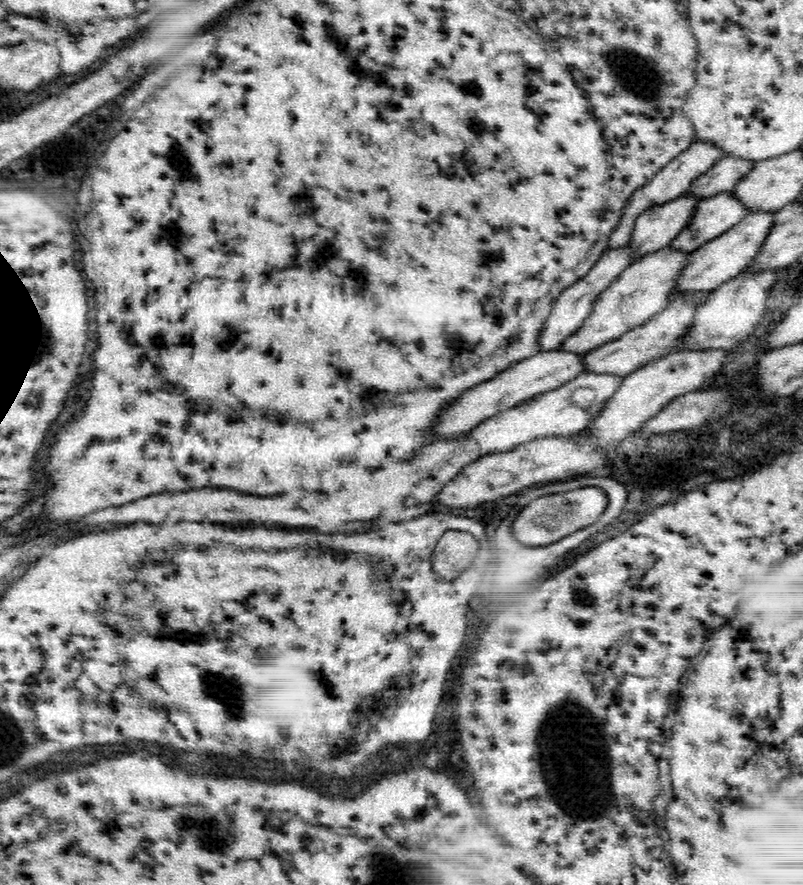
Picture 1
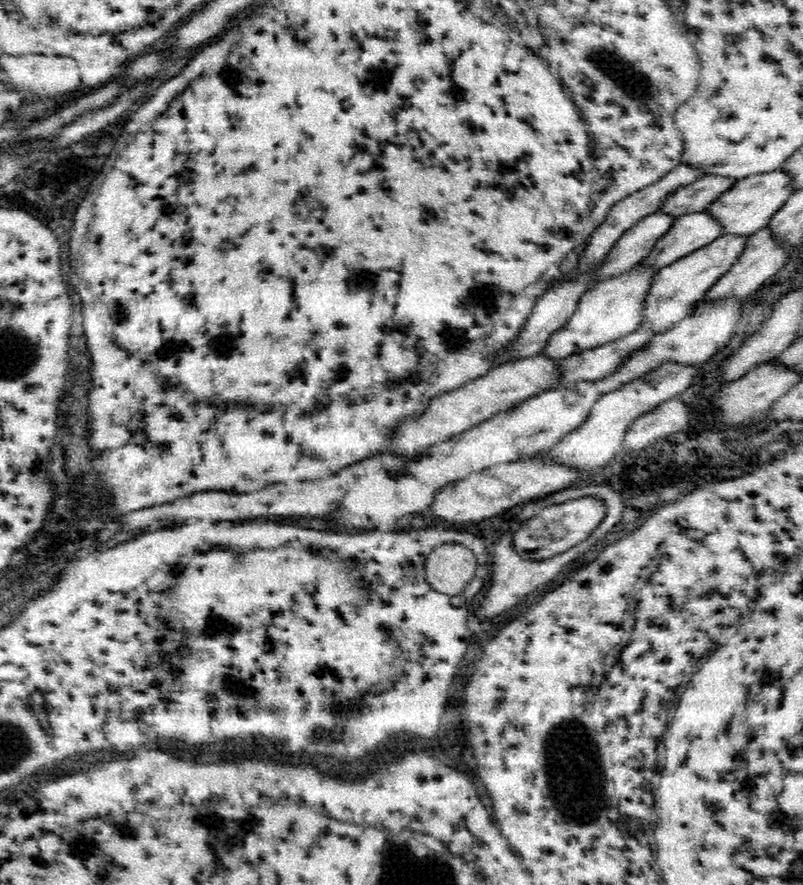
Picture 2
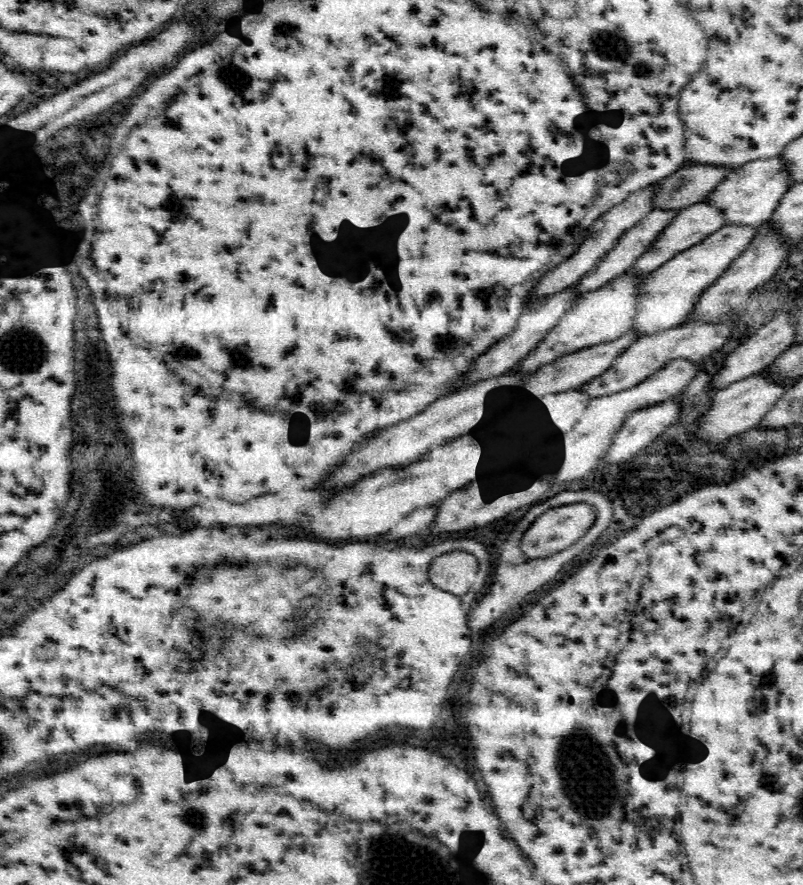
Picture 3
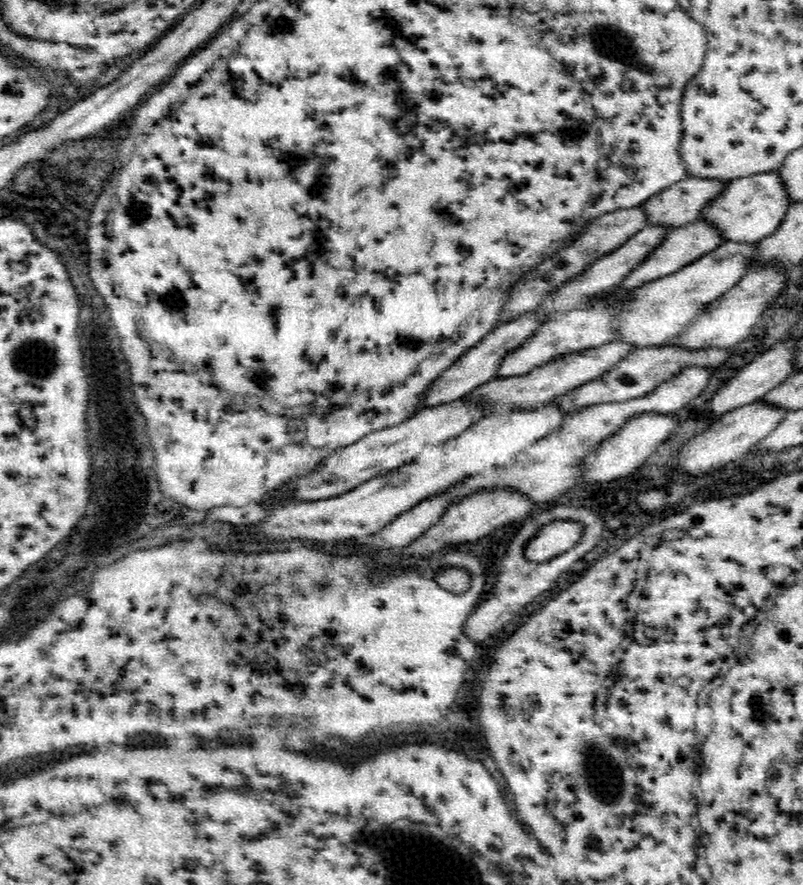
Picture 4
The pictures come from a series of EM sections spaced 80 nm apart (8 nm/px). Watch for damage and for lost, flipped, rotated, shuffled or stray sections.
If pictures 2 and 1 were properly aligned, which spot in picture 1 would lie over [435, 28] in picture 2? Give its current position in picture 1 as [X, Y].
[444, 26]

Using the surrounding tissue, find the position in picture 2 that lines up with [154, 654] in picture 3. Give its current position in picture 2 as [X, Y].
[160, 655]

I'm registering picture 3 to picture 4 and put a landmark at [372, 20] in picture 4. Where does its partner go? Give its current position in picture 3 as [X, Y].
[375, 26]

